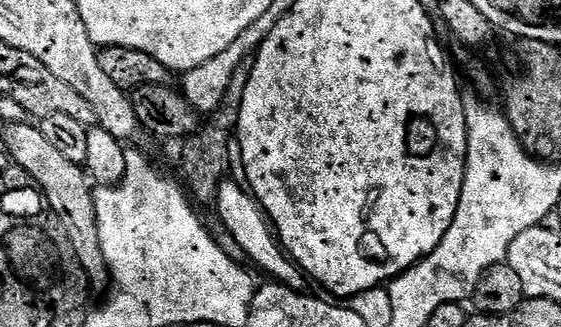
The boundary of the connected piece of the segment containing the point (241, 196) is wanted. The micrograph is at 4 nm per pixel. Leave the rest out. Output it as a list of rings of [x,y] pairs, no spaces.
[[[226,178],[220,183],[220,189],[214,201],[214,209],[220,215],[219,227],[230,234],[230,238],[234,238],[234,242],[238,242],[241,253],[245,257],[249,256],[258,267],[264,272],[269,272],[273,281],[286,284],[289,288],[299,289],[301,287],[300,280],[302,281],[302,273],[295,263],[290,259],[287,252],[284,251],[269,219],[264,215],[263,208],[256,203],[251,191],[245,190],[243,187],[239,188],[238,185],[232,181],[232,178]]]

